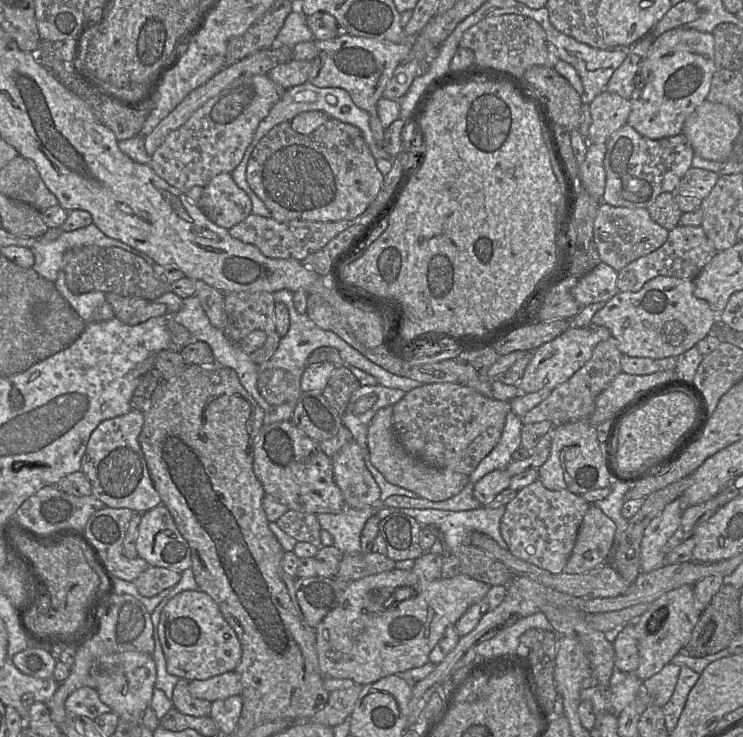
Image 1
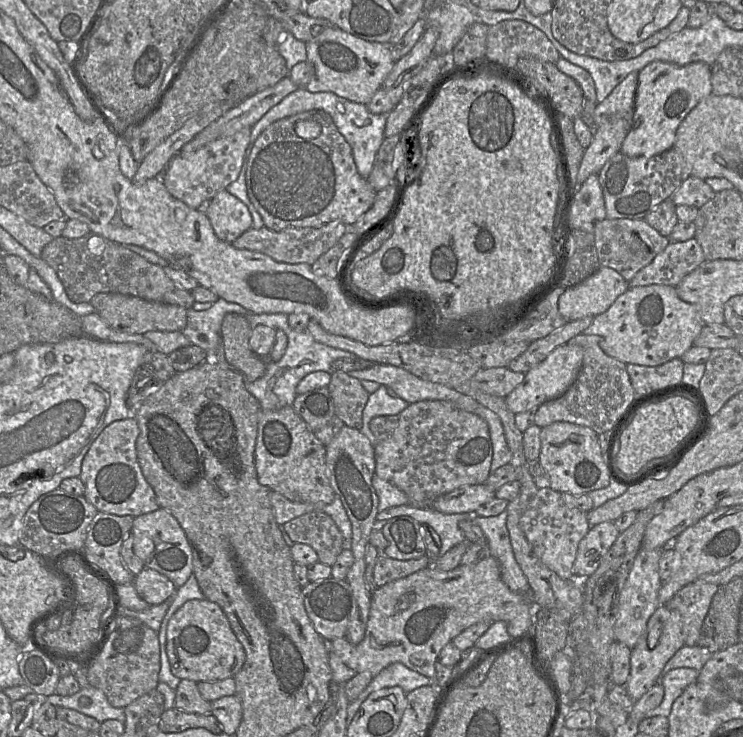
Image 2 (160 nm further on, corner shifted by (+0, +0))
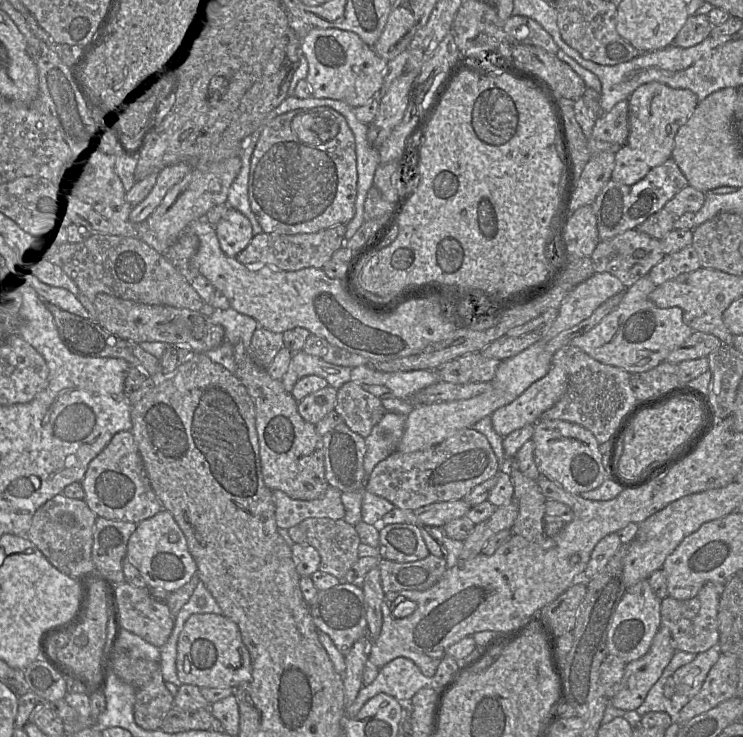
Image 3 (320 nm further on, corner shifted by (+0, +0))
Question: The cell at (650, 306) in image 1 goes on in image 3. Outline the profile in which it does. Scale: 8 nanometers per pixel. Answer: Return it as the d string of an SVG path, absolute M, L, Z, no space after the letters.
M648 275L641 277L625 289L619 305L599 324L569 344L603 364L621 368L630 374L646 372L664 362L669 353L684 343L694 331L684 323L681 308L659 308L649 299L649 294L655 288Z

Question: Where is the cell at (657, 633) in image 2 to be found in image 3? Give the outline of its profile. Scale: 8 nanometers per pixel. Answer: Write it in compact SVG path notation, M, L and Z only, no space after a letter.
M661 625L649 651L641 658L627 663L621 689L610 699L610 703L624 711L637 710L675 653L670 631Z

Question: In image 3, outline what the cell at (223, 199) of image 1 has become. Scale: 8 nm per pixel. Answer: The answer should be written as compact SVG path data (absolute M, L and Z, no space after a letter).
M232 208L218 222L215 230L222 251L229 257L236 257L254 236L249 219Z

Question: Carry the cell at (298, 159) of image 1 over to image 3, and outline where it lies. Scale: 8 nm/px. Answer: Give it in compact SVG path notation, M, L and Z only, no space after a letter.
M295 109L271 121L262 131L254 149L249 173L248 196L250 207L264 233L314 233L336 225L346 225L355 215L358 172L354 134L345 117L332 109L339 126L338 133L323 144L306 144L292 131L291 123L298 114L309 109Z

